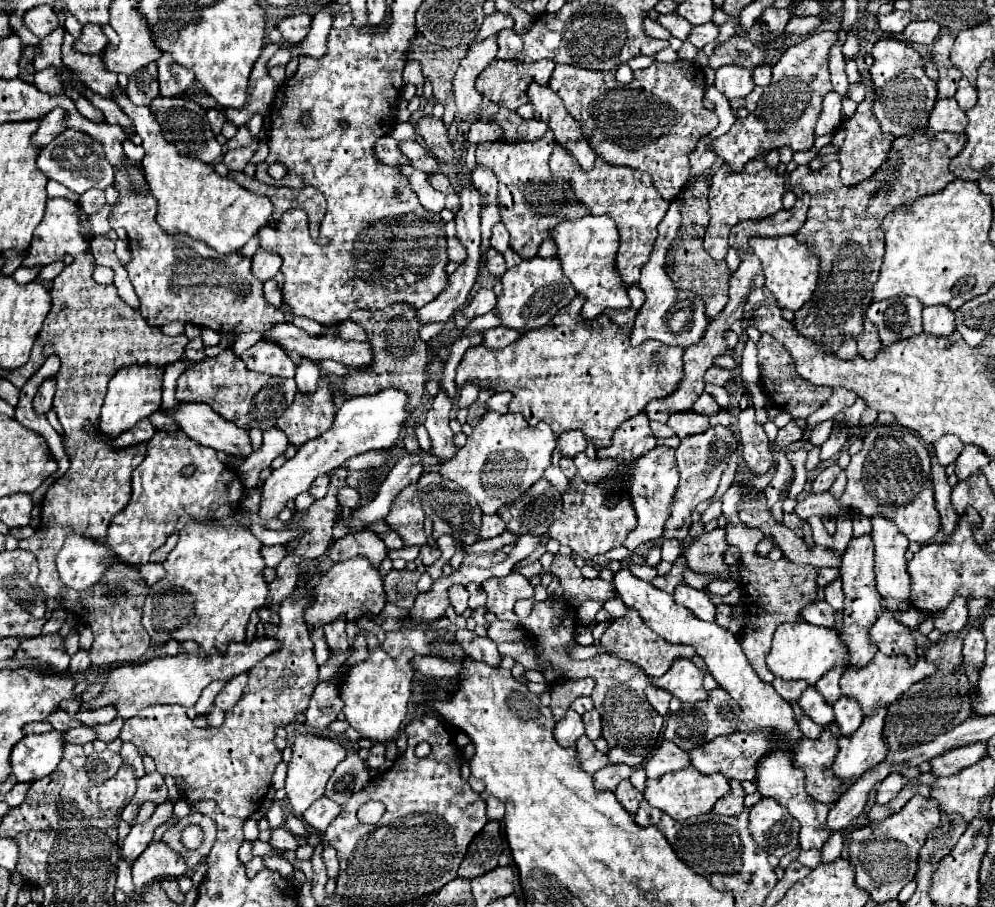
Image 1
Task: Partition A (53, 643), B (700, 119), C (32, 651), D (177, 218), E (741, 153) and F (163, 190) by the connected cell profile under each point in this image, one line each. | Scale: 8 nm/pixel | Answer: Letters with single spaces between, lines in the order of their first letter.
A C
B
D F
E

